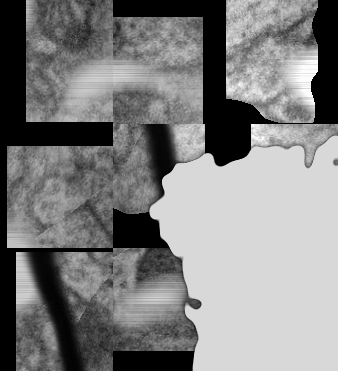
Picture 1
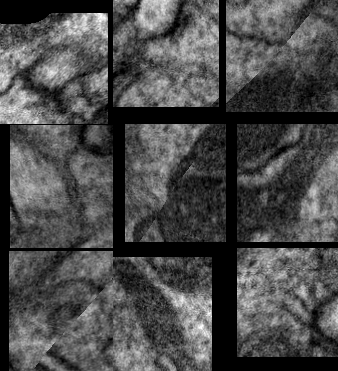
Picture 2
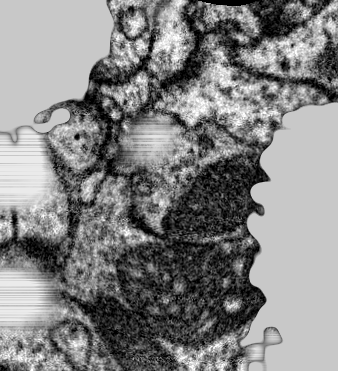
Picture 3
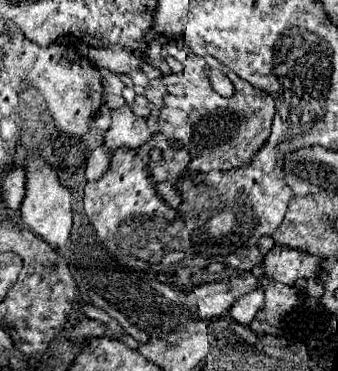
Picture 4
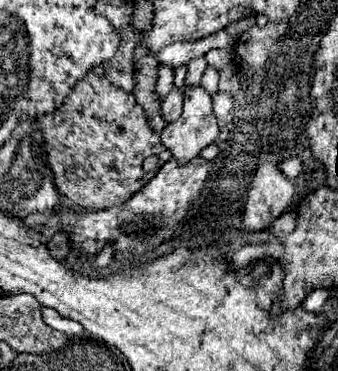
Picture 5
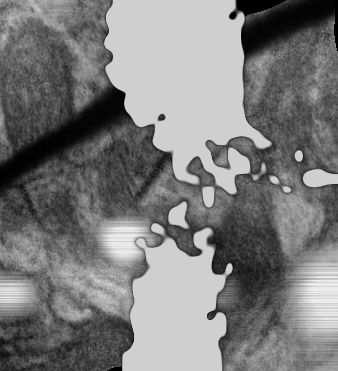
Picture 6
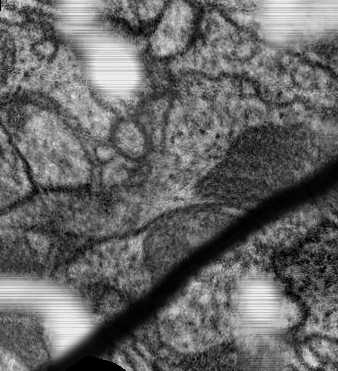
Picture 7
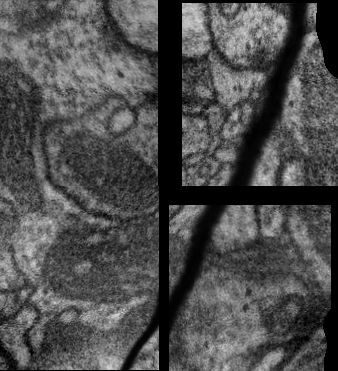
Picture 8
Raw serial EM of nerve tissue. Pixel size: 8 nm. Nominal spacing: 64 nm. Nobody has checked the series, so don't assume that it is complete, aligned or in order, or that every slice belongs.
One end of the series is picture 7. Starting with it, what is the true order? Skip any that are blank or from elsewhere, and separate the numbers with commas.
7, 2, 3, 8, 4, 6, 5, 1

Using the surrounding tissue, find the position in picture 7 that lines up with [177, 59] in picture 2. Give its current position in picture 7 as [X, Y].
[207, 75]

